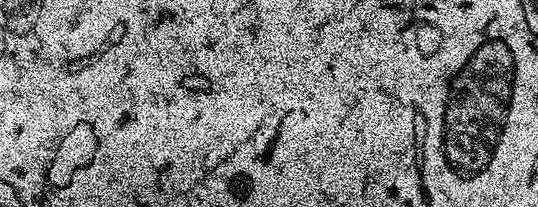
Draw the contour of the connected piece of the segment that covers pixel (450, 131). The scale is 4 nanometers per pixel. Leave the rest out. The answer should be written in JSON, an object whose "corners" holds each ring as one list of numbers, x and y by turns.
{"corners":[[504,36,487,40,453,80,444,115,443,156,464,179,464,184,472,184,476,176,484,176,492,168,492,160,500,152,500,140,508,132,508,116,512,116,512,100,516,100,516,80,520,80,516,48]]}

